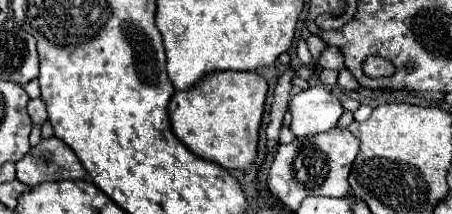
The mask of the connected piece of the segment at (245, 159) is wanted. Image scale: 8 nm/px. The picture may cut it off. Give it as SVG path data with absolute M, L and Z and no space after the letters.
M217 71L201 79L193 89L189 91L175 91L169 115L171 115L171 127L173 133L199 157L205 157L213 163L219 163L225 169L247 169L255 163L257 157L257 145L259 145L259 127L265 113L265 101L267 101L267 81L253 73L235 73L235 71Z

